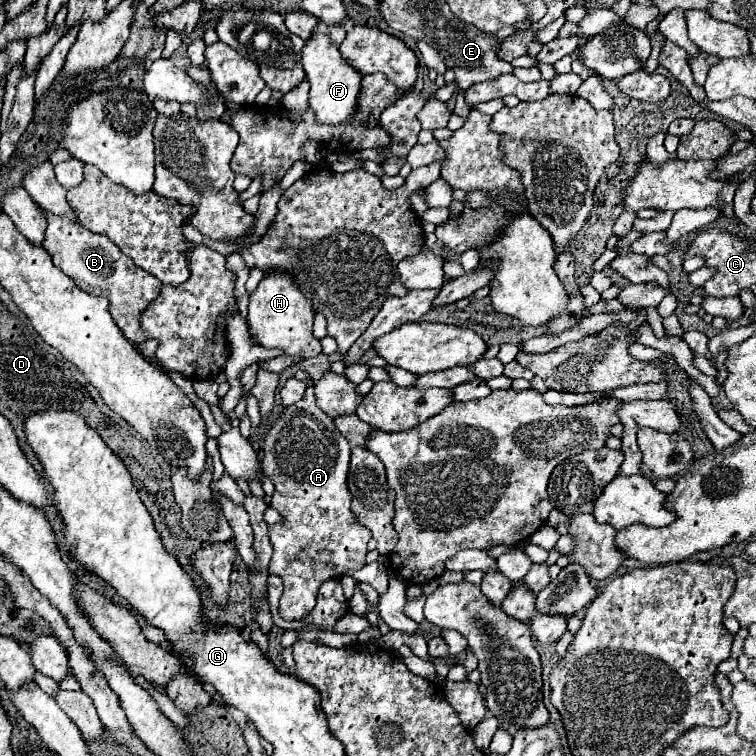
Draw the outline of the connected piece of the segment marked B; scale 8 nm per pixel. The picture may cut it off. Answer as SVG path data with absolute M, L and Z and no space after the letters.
M47 214L47 222L49 224L47 224L43 248L47 248L53 262L81 290L95 294L95 296L103 296L109 300L113 320L117 322L117 326L123 330L123 334L131 342L139 344L139 342L147 340L147 336L143 336L143 330L139 328L139 312L151 300L155 300L155 296L159 294L159 288L161 288L159 280L153 274L149 274L147 270L131 264L131 258L125 256L117 248L117 244L107 240L107 236L99 236L99 234L83 228L81 224L75 222L75 218Z

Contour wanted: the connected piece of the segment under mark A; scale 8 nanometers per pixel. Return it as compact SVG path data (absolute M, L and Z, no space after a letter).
M313 386L307 388L303 400L287 406L283 416L273 424L265 436L263 444L263 472L275 484L275 494L271 504L285 518L285 524L269 526L269 538L273 544L273 556L269 564L269 574L277 574L283 580L283 596L279 602L279 614L285 620L301 620L315 608L315 598L319 586L329 578L339 578L347 572L359 570L365 564L367 542L371 532L357 522L351 510L351 492L347 488L347 472L351 460L351 446L343 434L335 428L333 420L323 414L315 404Z

